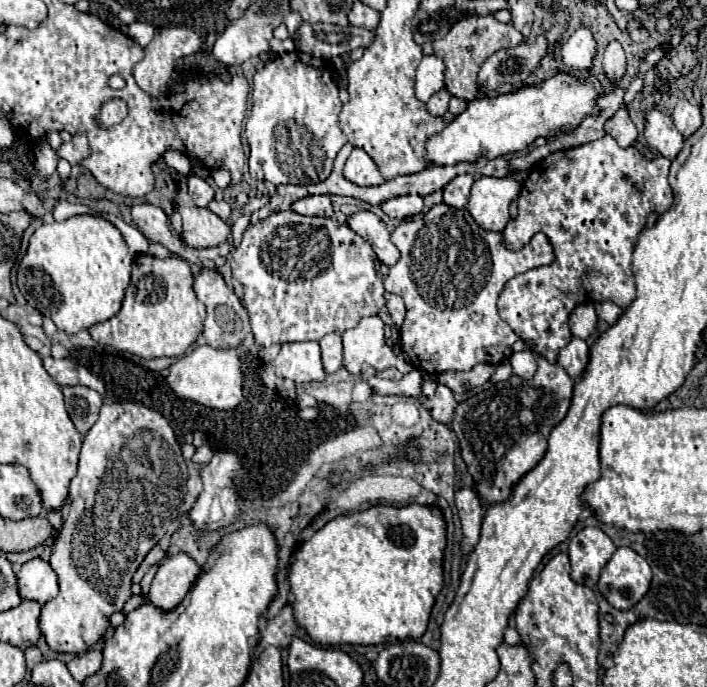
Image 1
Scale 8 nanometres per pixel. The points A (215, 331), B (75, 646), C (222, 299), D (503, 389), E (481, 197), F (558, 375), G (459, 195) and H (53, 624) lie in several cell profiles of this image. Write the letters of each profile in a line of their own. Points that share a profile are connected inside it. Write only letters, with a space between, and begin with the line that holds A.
A C
B H
D F
E
G

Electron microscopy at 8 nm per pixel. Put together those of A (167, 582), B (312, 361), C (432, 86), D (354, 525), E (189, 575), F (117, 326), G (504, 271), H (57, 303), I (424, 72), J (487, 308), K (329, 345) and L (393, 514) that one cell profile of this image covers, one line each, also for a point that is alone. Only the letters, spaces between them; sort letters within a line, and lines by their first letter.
A E
B
C I
D L
F
G J
H
K

